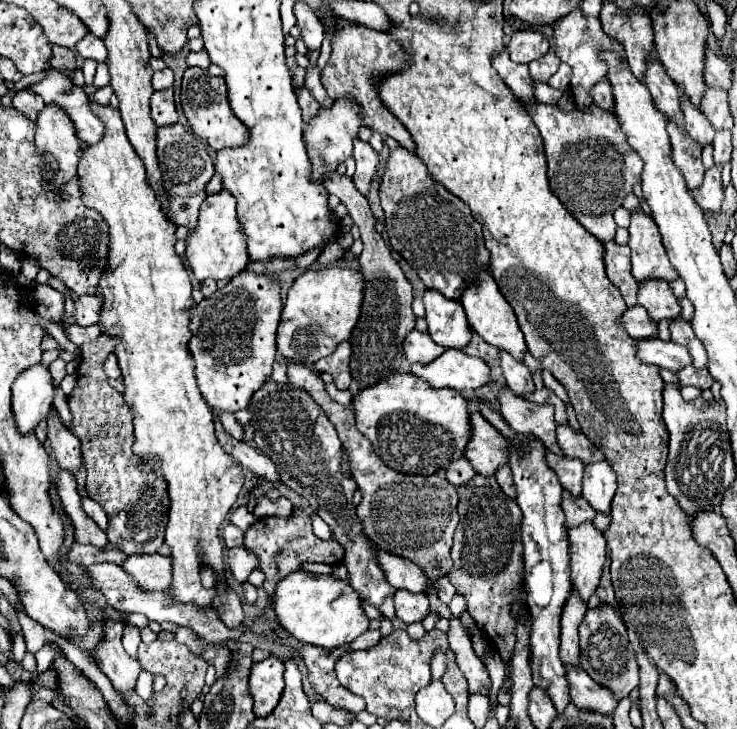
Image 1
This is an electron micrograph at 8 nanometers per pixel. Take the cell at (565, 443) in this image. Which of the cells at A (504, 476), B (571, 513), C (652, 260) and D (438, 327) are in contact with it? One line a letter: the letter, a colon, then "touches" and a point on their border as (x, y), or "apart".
A: apart
B: apart
C: apart
D: apart

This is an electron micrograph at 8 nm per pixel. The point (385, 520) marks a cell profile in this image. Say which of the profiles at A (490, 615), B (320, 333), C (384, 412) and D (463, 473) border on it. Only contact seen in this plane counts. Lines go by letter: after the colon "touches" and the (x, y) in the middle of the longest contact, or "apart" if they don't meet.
A: touches (454, 531)
B: touches (299, 363)
C: touches (381, 458)
D: touches (448, 481)

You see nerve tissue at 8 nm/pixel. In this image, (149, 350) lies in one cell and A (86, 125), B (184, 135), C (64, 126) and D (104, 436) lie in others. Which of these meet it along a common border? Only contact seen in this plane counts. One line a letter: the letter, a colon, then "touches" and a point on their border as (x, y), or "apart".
A: touches (99, 119)
B: touches (168, 219)
C: touches (79, 160)
D: touches (133, 434)

